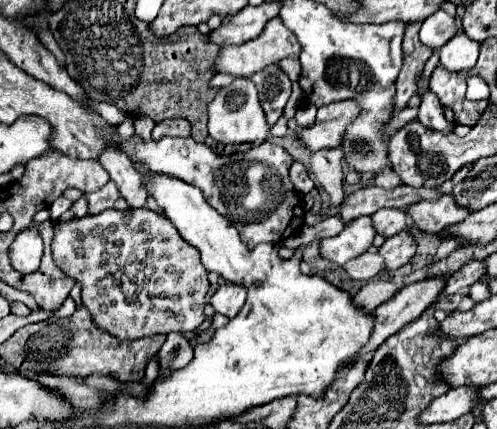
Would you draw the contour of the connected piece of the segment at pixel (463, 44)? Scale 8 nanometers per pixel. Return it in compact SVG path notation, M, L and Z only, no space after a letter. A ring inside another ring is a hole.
M457 34L453 36L453 40L449 40L445 46L441 46L441 64L455 72L455 70L467 70L475 64L477 56L479 56L479 42L477 40L469 40L469 36L465 34Z

